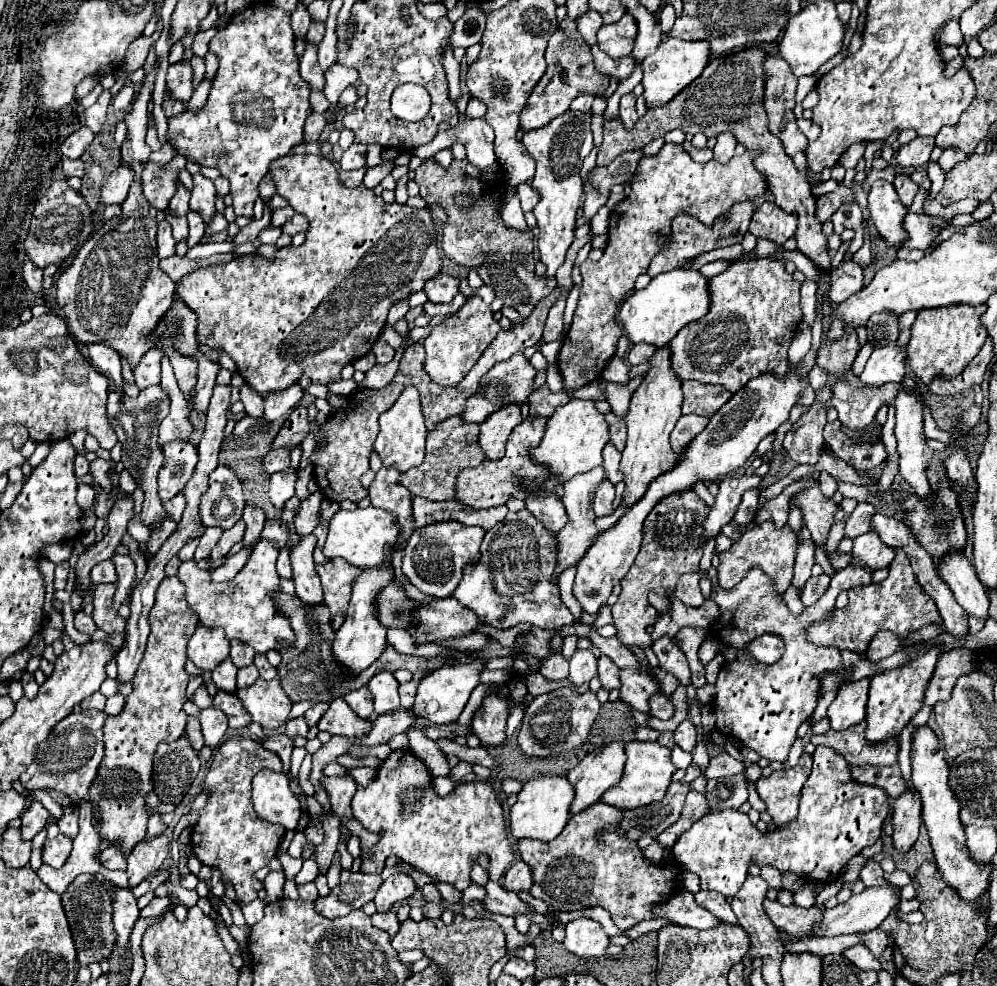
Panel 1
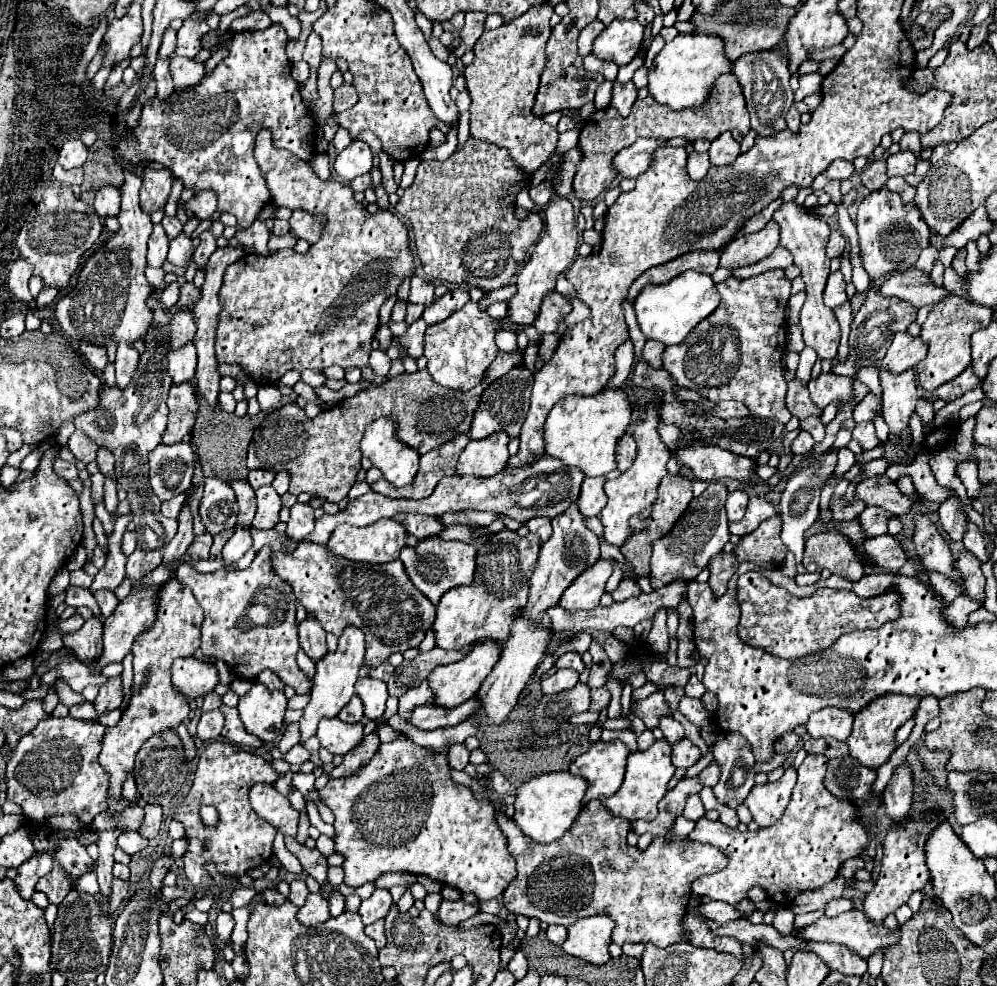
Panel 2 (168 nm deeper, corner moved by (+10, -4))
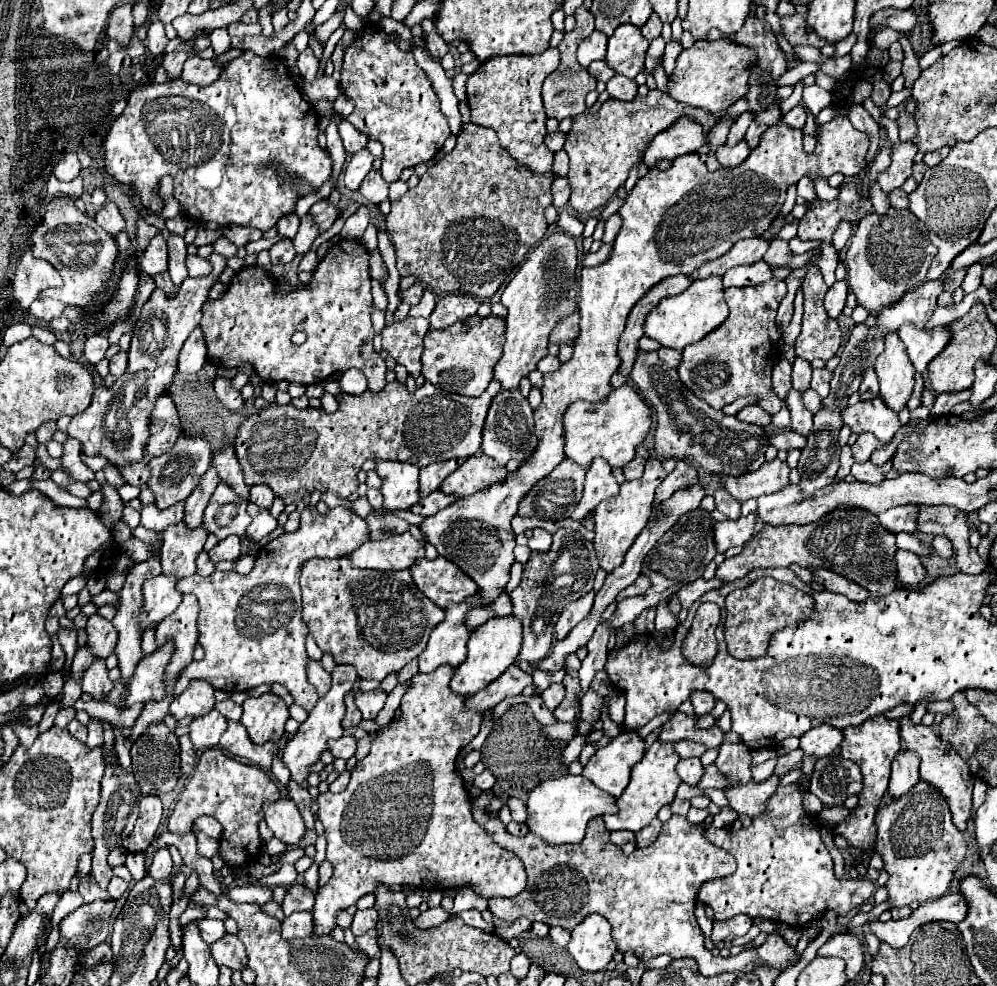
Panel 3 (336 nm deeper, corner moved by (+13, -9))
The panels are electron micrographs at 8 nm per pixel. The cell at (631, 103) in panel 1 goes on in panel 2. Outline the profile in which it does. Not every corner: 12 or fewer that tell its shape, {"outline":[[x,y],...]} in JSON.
{"outline":[[614,82],[610,106],[630,114],[638,90],[632,82]]}

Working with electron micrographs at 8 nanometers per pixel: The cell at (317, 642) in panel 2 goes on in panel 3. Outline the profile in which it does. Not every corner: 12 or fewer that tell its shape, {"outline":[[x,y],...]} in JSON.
{"outline":[[309,661],[309,683],[317,695],[325,695],[331,687],[331,675],[321,663]]}

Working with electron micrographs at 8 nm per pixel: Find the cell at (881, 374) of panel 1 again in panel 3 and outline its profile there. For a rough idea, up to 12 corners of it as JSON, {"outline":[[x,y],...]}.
{"outline":[[949,325],[899,331],[913,367],[923,373],[951,341]]}

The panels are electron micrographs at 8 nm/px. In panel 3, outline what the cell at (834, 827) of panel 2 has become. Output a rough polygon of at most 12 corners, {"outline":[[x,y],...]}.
{"outline":[[779,787],[739,831],[705,837],[737,861],[697,899],[715,921],[804,927],[869,901],[841,881],[803,811]]}

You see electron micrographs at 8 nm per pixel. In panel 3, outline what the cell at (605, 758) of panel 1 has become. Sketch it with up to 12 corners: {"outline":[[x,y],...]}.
{"outline":[[619,733],[583,769],[617,799],[631,767],[645,755],[643,737]]}

